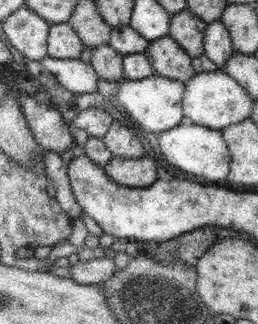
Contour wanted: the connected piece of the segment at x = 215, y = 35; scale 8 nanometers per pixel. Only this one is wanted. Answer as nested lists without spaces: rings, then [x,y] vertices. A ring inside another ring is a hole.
[[[221,20],[209,23],[206,27],[204,39],[204,55],[206,55],[218,69],[224,68],[226,61],[236,52],[230,33]]]

